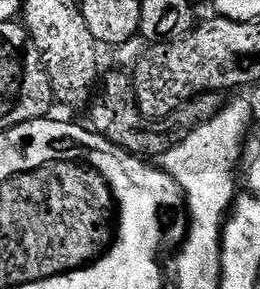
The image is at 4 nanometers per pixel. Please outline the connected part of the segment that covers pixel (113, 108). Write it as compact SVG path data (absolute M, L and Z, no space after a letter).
M112 71L108 76L106 75L99 80L98 90L90 103L90 108L92 107L90 127L97 135L109 139L116 147L121 147L123 151L128 151L131 155L158 157L166 153L175 143L184 140L198 124L205 123L210 117L214 117L222 106L219 94L197 95L183 107L167 115L165 119L148 119L136 104L135 87L126 85L126 75L125 79L120 71Z

